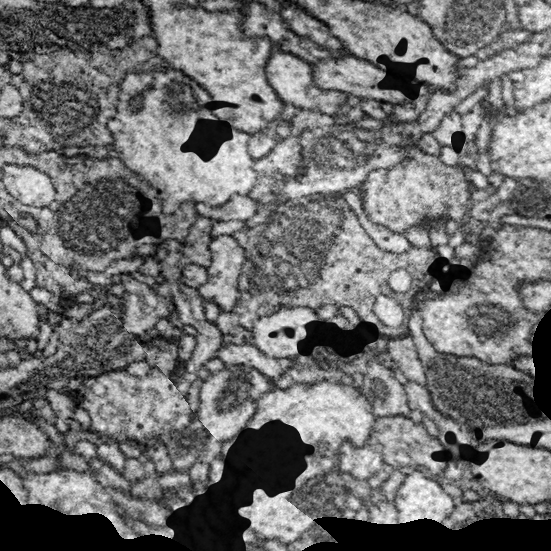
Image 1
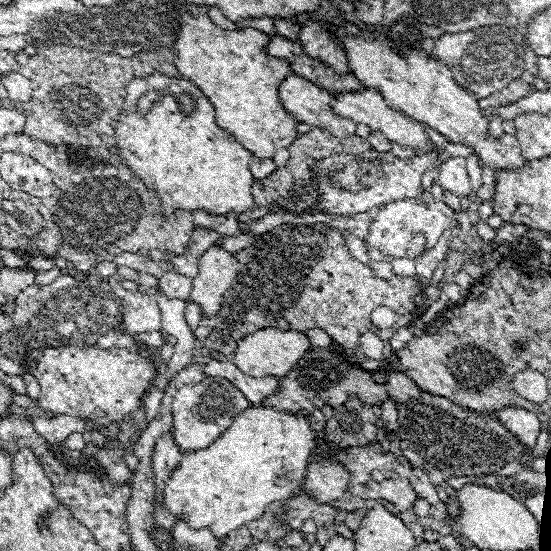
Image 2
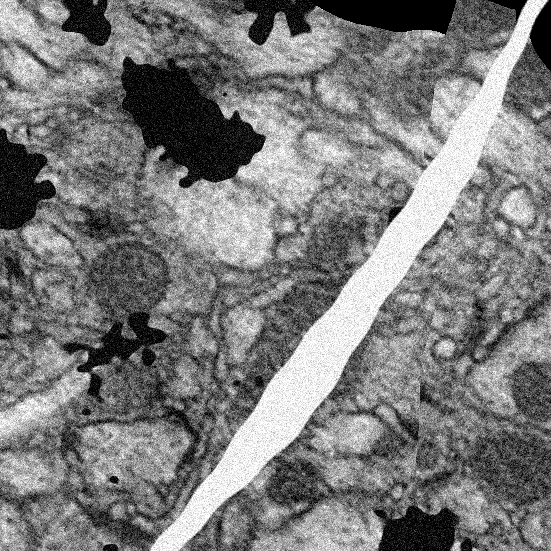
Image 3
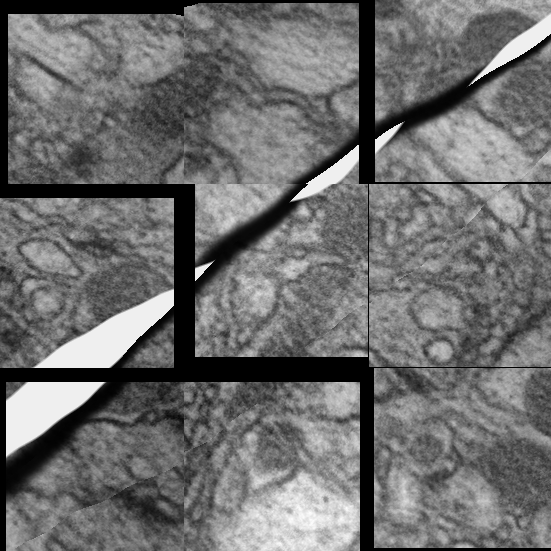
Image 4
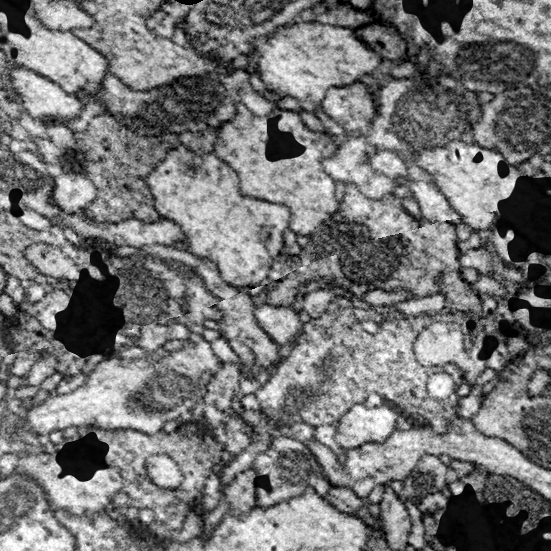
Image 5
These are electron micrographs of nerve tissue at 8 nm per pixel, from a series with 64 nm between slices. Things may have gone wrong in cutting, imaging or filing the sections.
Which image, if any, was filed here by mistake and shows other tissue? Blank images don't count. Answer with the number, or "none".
none

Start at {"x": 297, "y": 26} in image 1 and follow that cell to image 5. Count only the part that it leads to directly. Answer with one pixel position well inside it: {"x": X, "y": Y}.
{"x": 354, "y": 107}

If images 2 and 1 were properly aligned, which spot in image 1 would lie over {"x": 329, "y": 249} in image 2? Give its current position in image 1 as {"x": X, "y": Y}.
{"x": 338, "y": 221}

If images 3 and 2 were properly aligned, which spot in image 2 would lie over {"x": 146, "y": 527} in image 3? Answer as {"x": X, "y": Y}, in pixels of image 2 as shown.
{"x": 101, "y": 456}

